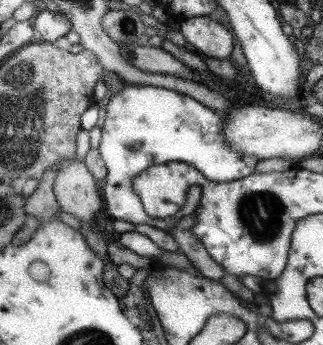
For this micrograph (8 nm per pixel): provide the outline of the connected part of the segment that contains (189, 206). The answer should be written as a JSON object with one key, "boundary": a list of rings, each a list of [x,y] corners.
{"boundary":[[[130,84],[110,97],[105,112],[102,140],[97,150],[108,171],[102,183],[104,200],[108,204],[106,212],[116,220],[134,225],[148,224],[170,232],[183,216],[196,212],[202,199],[202,188],[198,185],[188,188],[186,205],[176,214],[161,219],[146,214],[140,197],[132,188],[132,179],[150,165],[182,162],[194,166],[212,182],[225,183],[251,175],[259,162],[252,155],[240,155],[228,147],[227,138],[223,134],[223,117],[216,114],[215,109],[172,89]]]}

